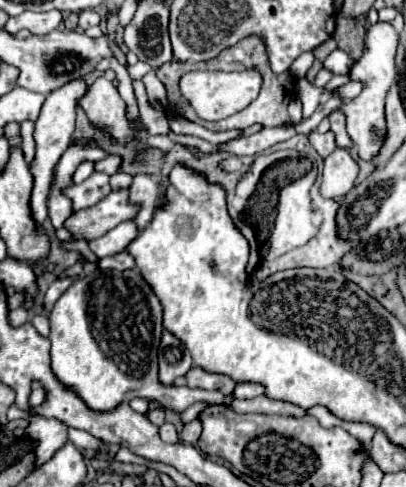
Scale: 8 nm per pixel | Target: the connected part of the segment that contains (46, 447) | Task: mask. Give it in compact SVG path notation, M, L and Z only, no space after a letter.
M29 418L27 430L33 430L33 436L39 436L39 446L35 450L35 468L49 462L51 456L67 442L67 424L53 418Z

